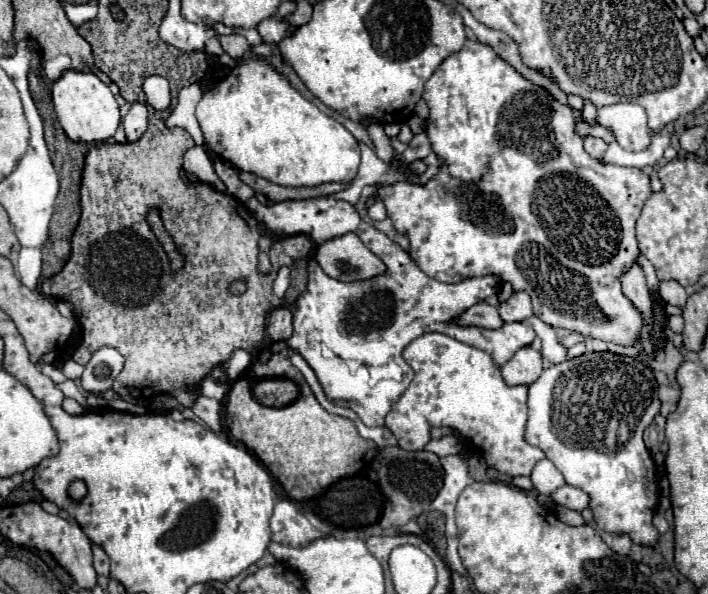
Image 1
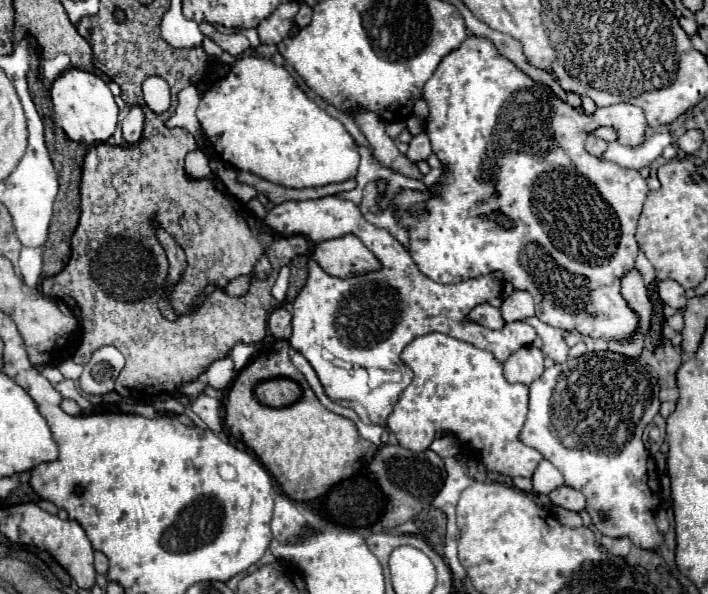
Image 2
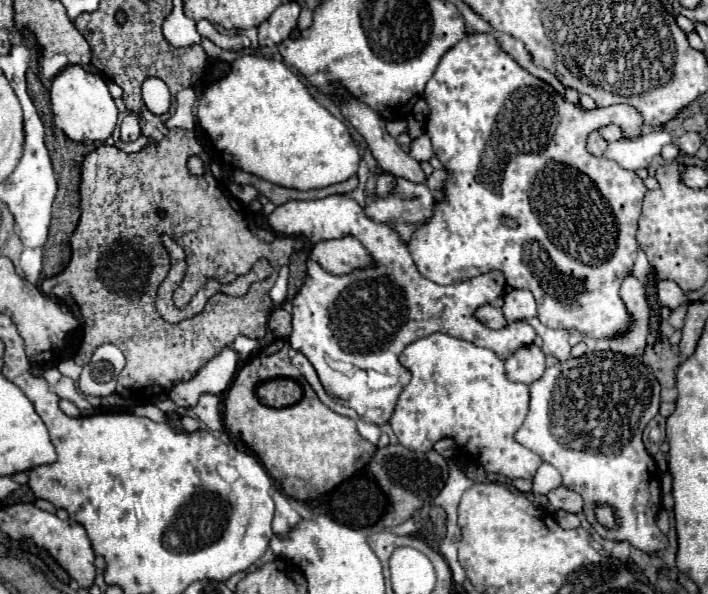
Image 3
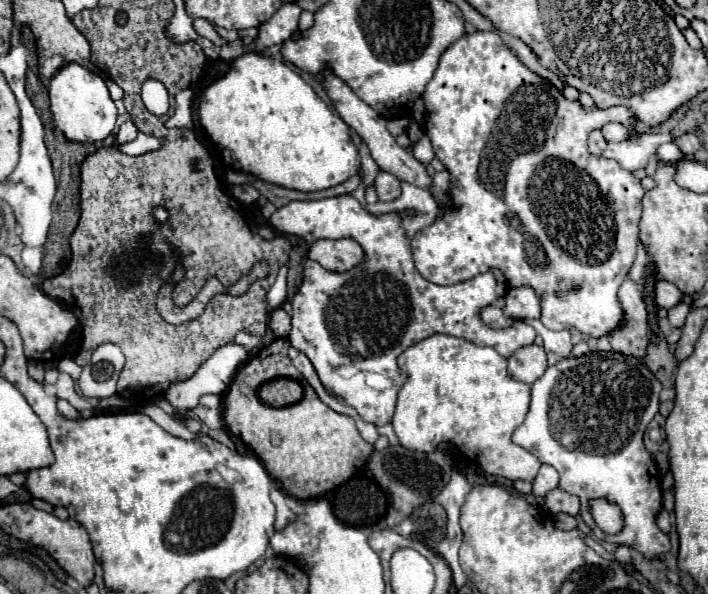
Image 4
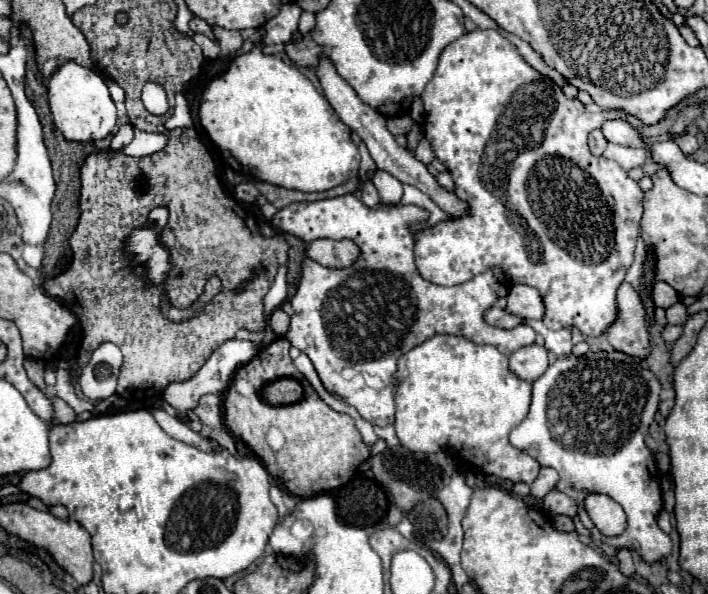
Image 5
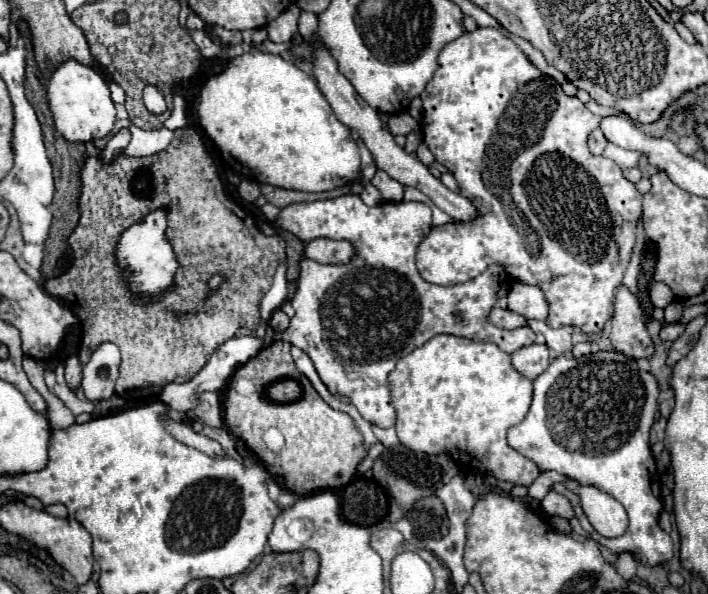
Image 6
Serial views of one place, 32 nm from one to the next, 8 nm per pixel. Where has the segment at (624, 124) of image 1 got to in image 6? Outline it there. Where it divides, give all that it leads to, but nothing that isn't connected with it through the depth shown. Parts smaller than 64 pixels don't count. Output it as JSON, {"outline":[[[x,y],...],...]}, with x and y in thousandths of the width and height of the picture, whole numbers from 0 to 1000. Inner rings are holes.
{"outline":[[[672,47],[667,54],[655,54],[650,64],[630,74],[619,91],[619,118],[613,121],[610,135],[602,141],[602,152],[593,158],[593,165],[599,175],[596,222],[602,232],[602,246],[616,263],[616,273],[630,279],[633,290],[641,293],[641,300],[647,303],[647,310],[653,316],[650,327],[664,333],[669,340],[669,347],[675,350],[675,367],[667,370],[664,377],[641,374],[641,377],[627,377],[627,380],[607,387],[607,394],[596,404],[590,428],[588,428],[588,448],[590,448],[593,465],[610,478],[650,478],[650,475],[661,475],[661,471],[672,468],[675,461],[681,461],[686,455],[689,444],[701,441],[701,444],[709,444],[715,451],[715,458],[723,468],[729,468],[732,475],[754,478],[768,488],[768,495],[777,508],[777,529],[771,535],[774,549],[780,549],[780,552],[819,549],[828,562],[842,562],[853,549],[853,542],[864,532],[867,495],[879,475],[879,461],[887,448],[890,424],[898,411],[898,377],[907,360],[907,330],[901,327],[898,313],[890,310],[879,296],[879,286],[864,269],[859,269],[853,263],[839,263],[831,253],[828,232],[839,215],[845,215],[847,199],[842,192],[836,192],[814,162],[797,158],[794,145],[782,131],[763,121],[723,67],[701,47]],[[703,226],[706,226],[706,232],[703,232],[706,242],[695,242]]]}

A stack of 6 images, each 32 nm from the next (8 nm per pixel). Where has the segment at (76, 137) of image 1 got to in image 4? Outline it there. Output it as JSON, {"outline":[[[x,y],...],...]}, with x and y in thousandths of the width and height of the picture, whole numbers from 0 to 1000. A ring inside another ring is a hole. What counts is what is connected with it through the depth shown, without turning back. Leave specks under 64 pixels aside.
{"outline":[[[90,108],[71,135],[71,185],[76,195],[76,209],[90,222],[96,236],[105,239],[141,239],[147,236],[164,212],[164,178],[155,165],[155,155],[147,135],[116,114],[113,108]]]}

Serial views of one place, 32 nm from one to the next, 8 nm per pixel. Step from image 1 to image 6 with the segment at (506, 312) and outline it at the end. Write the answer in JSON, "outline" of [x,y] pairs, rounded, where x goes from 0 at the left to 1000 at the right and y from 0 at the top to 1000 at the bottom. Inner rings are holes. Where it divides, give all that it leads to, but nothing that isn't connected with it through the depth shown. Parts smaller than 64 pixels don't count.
{"outline":[[[726,478],[718,495],[718,522],[737,529],[740,535],[771,539],[774,535],[774,505],[760,481]]]}

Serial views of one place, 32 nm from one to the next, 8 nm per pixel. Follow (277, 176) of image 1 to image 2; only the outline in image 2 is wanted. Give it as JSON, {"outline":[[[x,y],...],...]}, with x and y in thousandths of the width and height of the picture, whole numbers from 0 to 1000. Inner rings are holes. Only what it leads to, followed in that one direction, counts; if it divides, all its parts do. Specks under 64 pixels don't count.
{"outline":[[[339,94],[319,131],[288,155],[280,178],[280,202],[302,253],[336,286],[356,290],[379,306],[404,316],[449,316],[500,300],[506,290],[506,246],[486,209],[458,189],[421,145],[415,128],[398,111],[370,94]]]}

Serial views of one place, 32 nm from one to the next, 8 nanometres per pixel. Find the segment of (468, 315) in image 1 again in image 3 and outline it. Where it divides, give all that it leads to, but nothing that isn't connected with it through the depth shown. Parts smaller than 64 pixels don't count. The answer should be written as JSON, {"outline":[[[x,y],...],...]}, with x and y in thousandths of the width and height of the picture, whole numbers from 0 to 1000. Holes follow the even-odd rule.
{"outline":[[[692,512],[675,519],[675,522],[672,522],[672,535],[675,535],[684,549],[698,552],[698,556],[718,549],[718,539],[715,539],[712,529],[709,529],[709,519],[698,519],[698,515],[692,515]]]}

